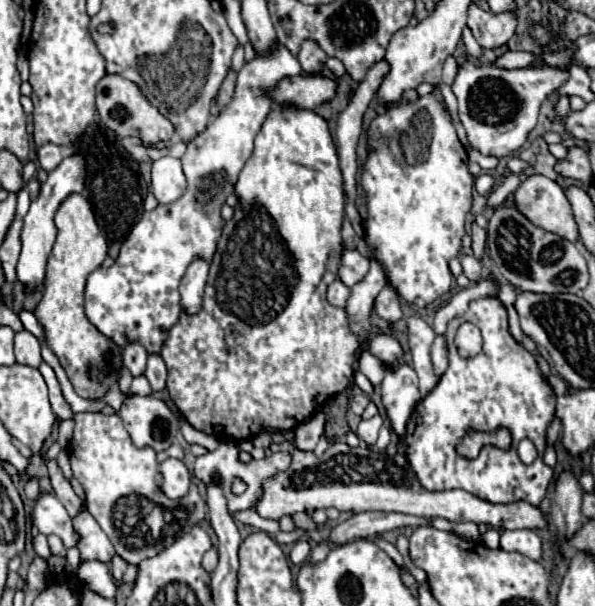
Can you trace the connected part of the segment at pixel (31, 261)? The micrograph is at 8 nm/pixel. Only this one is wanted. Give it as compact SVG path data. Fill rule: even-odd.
M68 156L62 160L62 164L58 168L54 168L46 182L42 184L42 190L38 194L36 200L32 200L28 214L24 216L24 228L22 228L22 254L16 266L18 272L18 280L26 284L26 290L34 290L34 288L42 288L44 282L44 268L46 268L46 260L48 254L52 250L54 238L56 238L56 226L54 226L54 214L58 210L58 206L76 192L84 190L84 172L82 172L82 160L78 160L78 156Z

